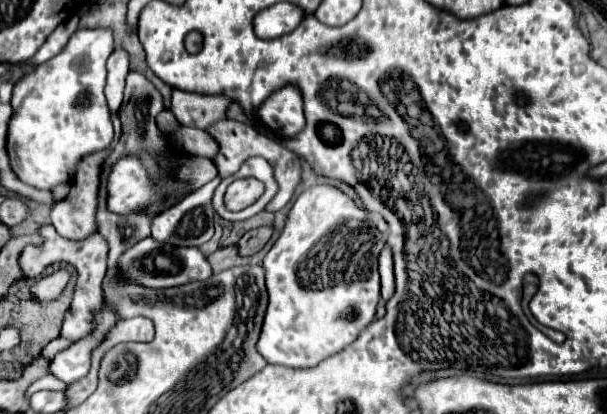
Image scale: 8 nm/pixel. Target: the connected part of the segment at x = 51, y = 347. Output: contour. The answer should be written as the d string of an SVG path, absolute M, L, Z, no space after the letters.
M56 338L56 340L52 340L44 350L42 350L42 354L44 356L54 356L56 352L60 352L60 350L64 350L64 348L68 348L72 342L70 340L66 340L66 338Z

